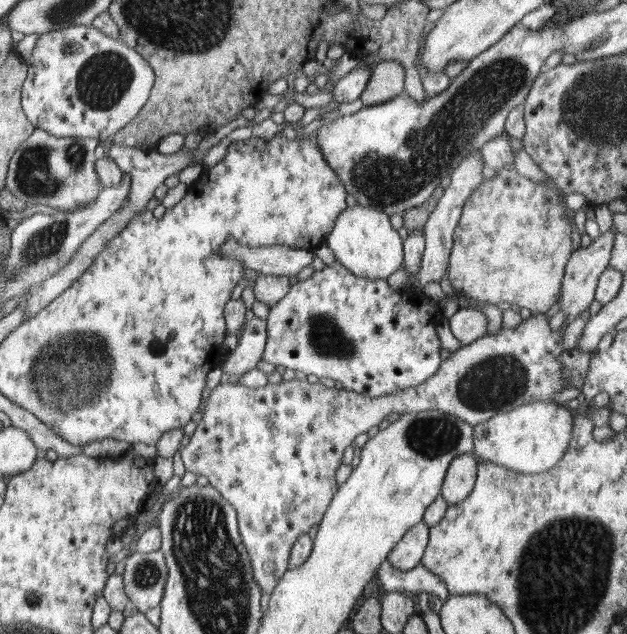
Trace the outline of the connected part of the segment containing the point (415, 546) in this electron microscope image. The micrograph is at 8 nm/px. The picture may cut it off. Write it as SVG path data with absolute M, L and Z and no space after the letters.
M422 520L398 541L394 550L388 554L388 561L400 570L412 570L421 564L428 541L429 526Z

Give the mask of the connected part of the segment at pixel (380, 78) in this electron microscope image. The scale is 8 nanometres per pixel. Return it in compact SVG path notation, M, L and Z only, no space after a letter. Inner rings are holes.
M382 60L371 69L369 83L361 99L364 107L376 106L400 95L406 86L407 72L398 60Z

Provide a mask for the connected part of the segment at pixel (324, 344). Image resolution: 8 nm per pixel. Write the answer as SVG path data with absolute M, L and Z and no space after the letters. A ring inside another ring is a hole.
M337 260L322 270L314 271L308 280L294 280L288 295L270 307L263 360L306 375L332 378L341 382L345 389L367 397L395 394L422 384L439 370L441 342L436 336L436 328L444 318L442 312L438 314L436 310L440 305L440 302L430 302L430 298L417 290L411 293L394 291L386 279L374 281L354 276Z

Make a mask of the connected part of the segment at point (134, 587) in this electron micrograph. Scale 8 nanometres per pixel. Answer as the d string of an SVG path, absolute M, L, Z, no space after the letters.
M161 549L148 554L134 552L124 561L123 583L130 606L138 613L158 607L168 576L166 557Z

